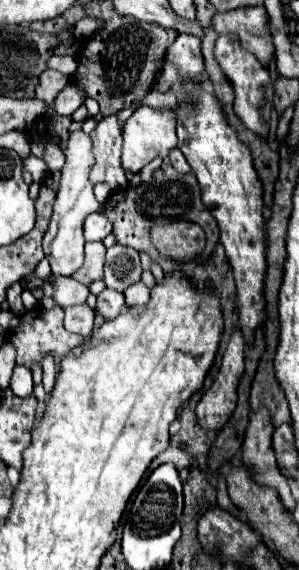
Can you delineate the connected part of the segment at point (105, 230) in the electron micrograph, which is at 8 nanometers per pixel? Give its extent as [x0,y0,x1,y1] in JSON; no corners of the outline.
[84,212,112,242]

